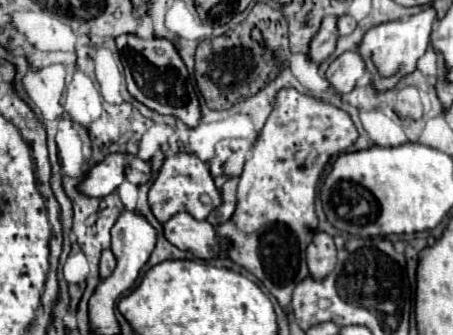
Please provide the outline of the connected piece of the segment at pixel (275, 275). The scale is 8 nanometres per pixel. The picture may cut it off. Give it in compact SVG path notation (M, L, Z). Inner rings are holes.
M283 88L275 96L275 106L271 116L267 118L255 146L253 146L253 158L245 162L239 188L237 188L237 210L233 218L217 228L217 232L231 240L231 250L227 252L233 262L247 268L251 274L255 274L263 286L279 300L283 310L291 302L291 294L295 286L309 274L307 262L305 262L305 250L311 242L319 220L315 212L315 200L318 196L318 188L321 174L337 152L345 152L349 146L353 146L359 138L359 132L349 116L349 112L301 94L295 88Z

